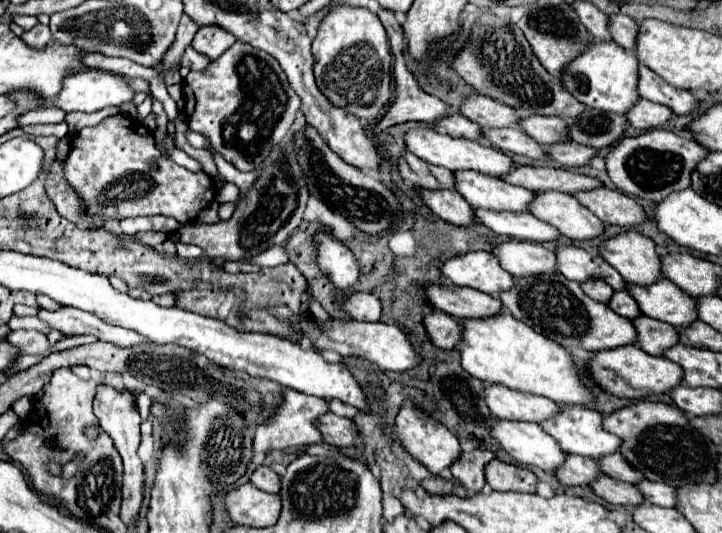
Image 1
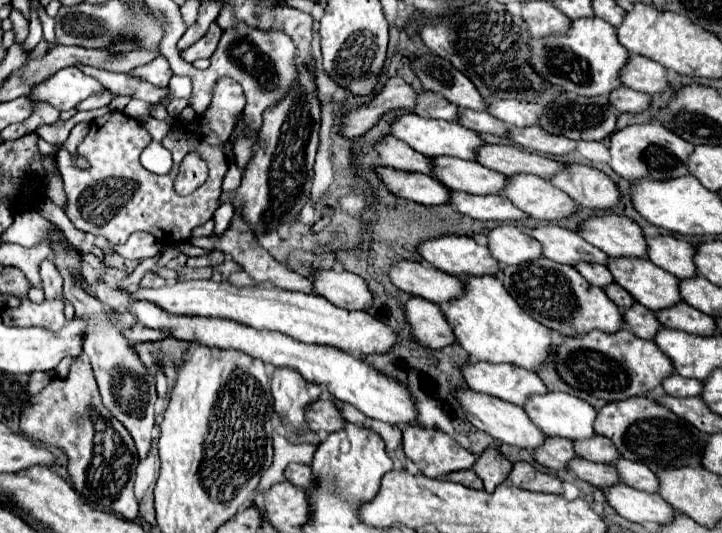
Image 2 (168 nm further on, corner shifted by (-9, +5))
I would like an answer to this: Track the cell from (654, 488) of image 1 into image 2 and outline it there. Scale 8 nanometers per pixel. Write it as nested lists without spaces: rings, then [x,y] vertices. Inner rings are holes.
[[[619,458],[611,462],[611,466],[619,472],[619,478],[623,484],[637,490],[645,490],[645,492],[657,492],[657,476],[645,464]]]

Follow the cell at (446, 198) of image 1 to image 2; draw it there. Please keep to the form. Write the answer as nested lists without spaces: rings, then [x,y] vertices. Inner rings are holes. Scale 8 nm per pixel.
[[[375,166],[371,168],[385,188],[399,198],[413,200],[419,204],[443,204],[447,202],[447,188],[439,184],[435,178],[421,172],[403,172],[395,168]]]

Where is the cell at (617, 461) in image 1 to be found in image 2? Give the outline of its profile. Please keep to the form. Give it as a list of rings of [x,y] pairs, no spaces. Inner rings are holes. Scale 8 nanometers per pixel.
[[[595,434],[587,440],[573,440],[573,448],[577,452],[577,456],[591,460],[591,462],[603,462],[603,464],[611,464],[613,460],[621,458],[615,452],[615,446],[611,444],[611,440]]]

